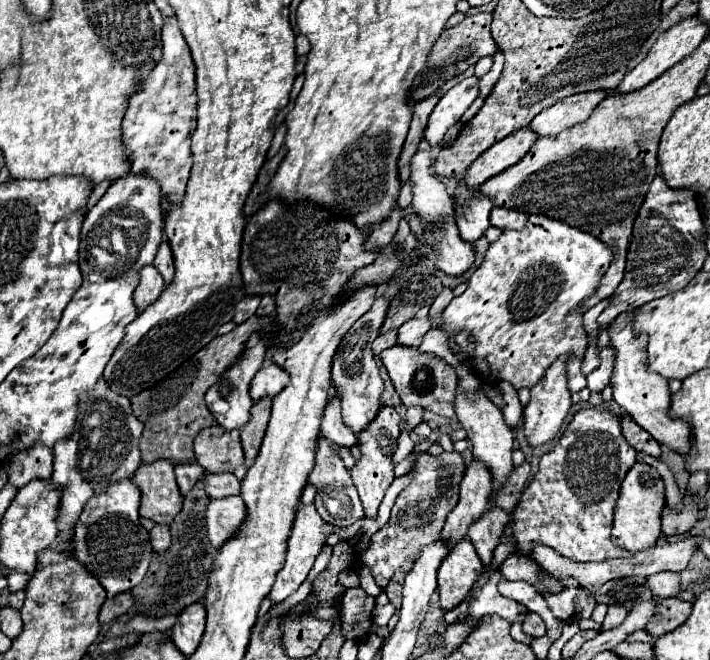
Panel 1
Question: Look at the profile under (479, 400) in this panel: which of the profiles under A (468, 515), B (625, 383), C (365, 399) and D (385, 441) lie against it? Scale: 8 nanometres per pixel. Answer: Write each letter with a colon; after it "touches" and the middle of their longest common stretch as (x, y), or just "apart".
A: touches (488, 469)
B: apart
C: apart
D: apart

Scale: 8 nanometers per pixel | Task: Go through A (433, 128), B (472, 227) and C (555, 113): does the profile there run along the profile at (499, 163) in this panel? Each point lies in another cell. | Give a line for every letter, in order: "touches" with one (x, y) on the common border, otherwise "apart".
A: apart
B: touches (468, 186)
C: touches (534, 130)

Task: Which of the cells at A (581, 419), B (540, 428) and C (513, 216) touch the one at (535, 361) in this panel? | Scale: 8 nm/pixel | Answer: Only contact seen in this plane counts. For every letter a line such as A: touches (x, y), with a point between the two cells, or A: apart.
A: apart
B: touches (566, 370)
C: touches (520, 228)

